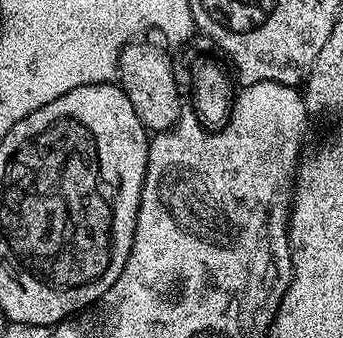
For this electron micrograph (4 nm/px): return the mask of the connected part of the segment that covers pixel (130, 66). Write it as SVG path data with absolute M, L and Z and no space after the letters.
M144 41L129 43L120 54L118 83L127 93L130 105L134 105L134 113L138 113L149 132L167 131L182 114L182 97L174 85L174 63L168 60L162 48L140 42Z

